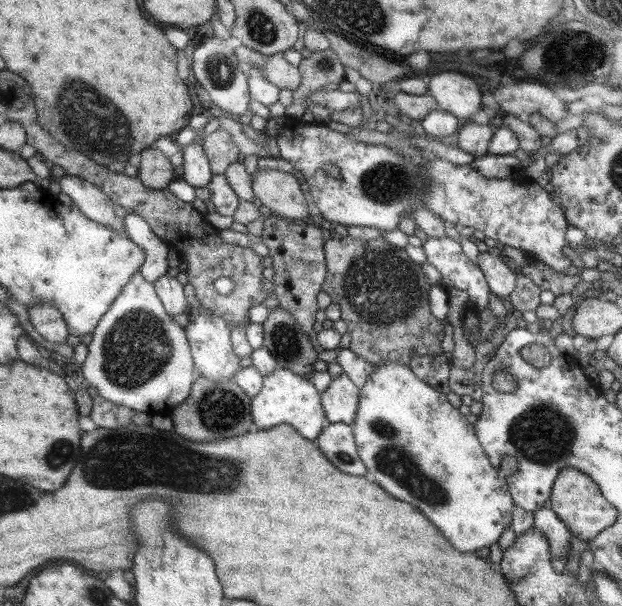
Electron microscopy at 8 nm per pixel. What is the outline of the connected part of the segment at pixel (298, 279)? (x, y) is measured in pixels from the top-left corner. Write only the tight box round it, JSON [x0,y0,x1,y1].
[260,214,327,336]

